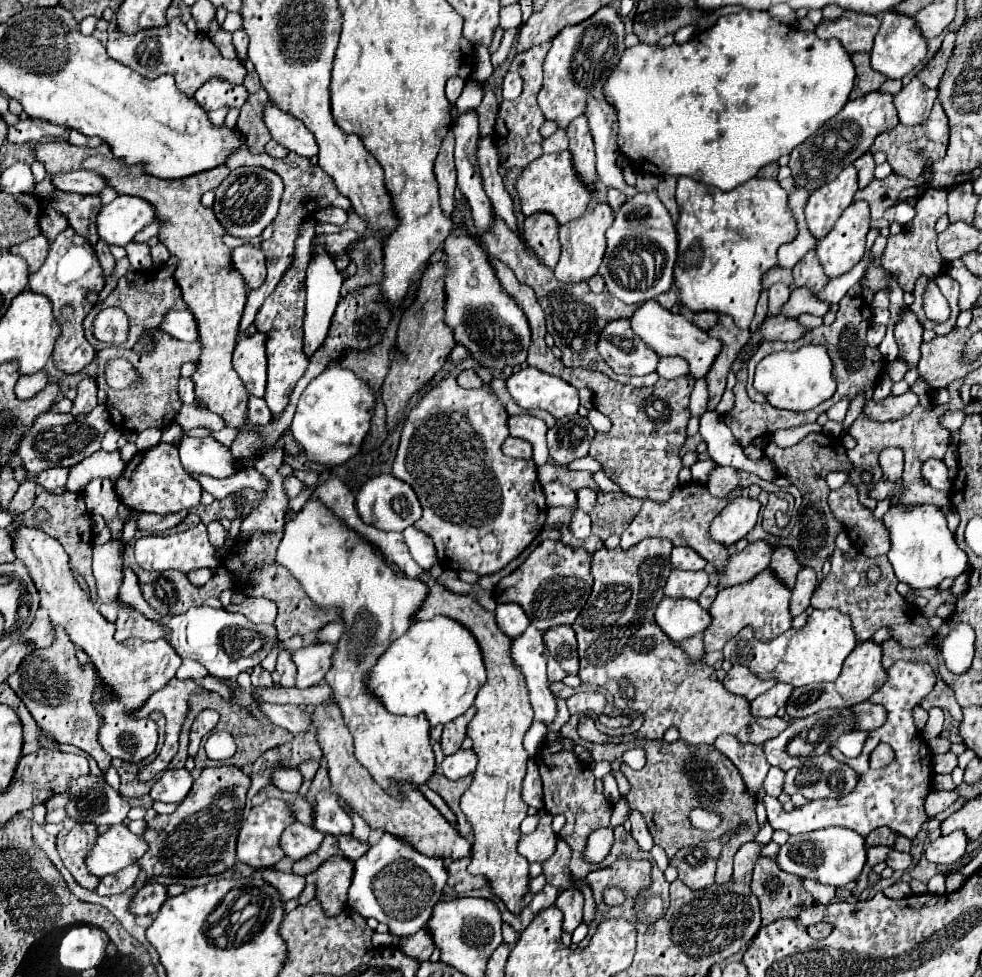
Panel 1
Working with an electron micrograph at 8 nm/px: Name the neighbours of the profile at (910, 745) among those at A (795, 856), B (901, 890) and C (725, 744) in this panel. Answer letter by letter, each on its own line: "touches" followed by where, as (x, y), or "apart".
A: touches (829, 827)
B: apart
C: touches (765, 807)

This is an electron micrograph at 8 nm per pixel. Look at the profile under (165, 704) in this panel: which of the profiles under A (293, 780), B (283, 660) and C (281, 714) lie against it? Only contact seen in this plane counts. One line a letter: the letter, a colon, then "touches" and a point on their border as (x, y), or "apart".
A: apart
B: apart
C: apart

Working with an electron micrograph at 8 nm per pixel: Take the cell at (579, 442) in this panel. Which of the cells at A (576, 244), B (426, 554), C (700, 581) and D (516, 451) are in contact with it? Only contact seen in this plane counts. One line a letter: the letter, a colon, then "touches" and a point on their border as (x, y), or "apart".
A: apart
B: apart
C: apart
D: apart

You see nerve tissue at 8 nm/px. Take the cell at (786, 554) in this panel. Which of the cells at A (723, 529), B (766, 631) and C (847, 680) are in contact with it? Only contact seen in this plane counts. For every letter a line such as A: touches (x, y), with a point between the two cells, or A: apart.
A: apart
B: touches (779, 578)
C: apart

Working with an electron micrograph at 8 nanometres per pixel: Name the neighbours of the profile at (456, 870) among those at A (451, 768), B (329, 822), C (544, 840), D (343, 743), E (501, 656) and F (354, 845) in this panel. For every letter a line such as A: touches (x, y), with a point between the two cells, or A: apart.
A: apart
B: apart
C: apart
D: touches (460, 858)
E: touches (477, 874)
F: apart

